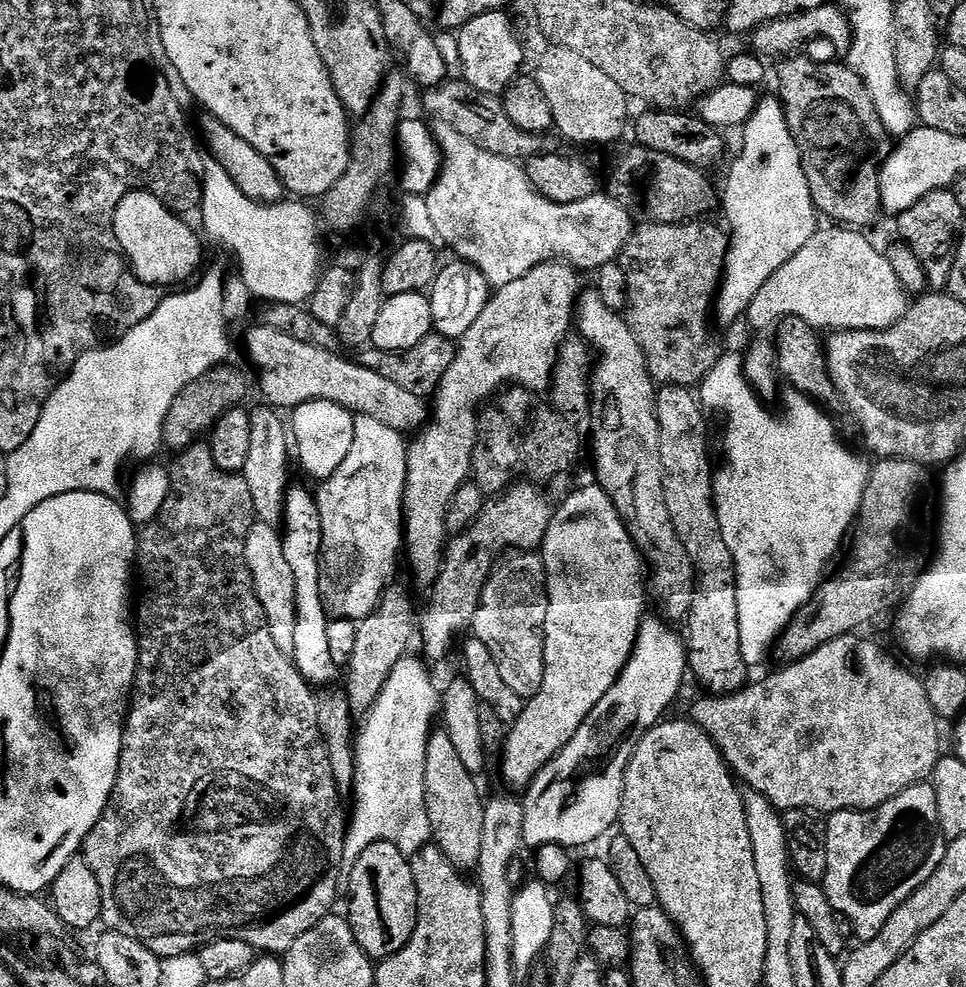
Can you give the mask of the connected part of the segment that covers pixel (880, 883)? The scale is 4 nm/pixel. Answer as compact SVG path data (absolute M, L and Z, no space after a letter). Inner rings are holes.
M930 782L915 784L902 794L890 798L882 806L872 808L869 812L834 812L827 817L826 854L828 855L828 869L822 881L824 892L830 898L830 906L845 921L852 923L856 931L856 940L863 942L875 938L882 926L938 870L938 862L948 849L948 841L944 839L940 823L938 822L938 798L934 786Z

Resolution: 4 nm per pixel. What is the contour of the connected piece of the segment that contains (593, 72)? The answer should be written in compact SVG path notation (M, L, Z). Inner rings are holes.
M549 47L549 52L544 52L540 56L540 61L536 64L534 75L538 86L542 86L542 90L546 93L546 102L550 102L550 114L555 131L561 137L565 136L568 140L573 140L576 144L612 144L624 132L624 127L629 127L630 116L628 120L628 104L630 98L622 90L622 86L618 86L618 82L614 82L614 78L610 78L604 71L598 70L598 66L594 66L594 62L590 62L587 58L582 58L582 54L578 54L569 48Z

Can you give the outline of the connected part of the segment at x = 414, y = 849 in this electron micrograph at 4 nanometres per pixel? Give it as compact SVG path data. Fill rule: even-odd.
M409 654L394 666L382 694L378 698L372 711L367 713L368 720L358 732L355 741L356 753L356 782L354 797L356 809L351 809L350 823L346 828L344 838L344 868L351 870L362 858L362 850L366 846L374 846L374 842L394 842L398 850L409 858L429 847L433 839L432 823L426 814L426 790L424 789L424 775L426 774L426 748L428 739L432 737L434 725L442 712L442 696L436 692L436 684L428 673L429 665L423 659L415 660L415 655Z

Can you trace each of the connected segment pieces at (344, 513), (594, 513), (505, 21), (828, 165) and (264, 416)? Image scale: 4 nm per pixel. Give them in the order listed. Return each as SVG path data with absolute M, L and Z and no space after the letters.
M357 416L354 422L354 443L342 466L329 480L319 485L316 505L322 518L322 550L320 551L320 593L324 611L338 620L364 620L380 605L386 589L393 583L396 555L402 552L402 517L404 487L408 469L408 444L399 432L382 426L374 418Z
M598 486L592 488L580 488L577 492L572 492L552 513L552 521L546 530L546 538L542 545L542 555L544 557L544 572L548 575L548 609L546 610L546 622L544 623L544 673L542 674L542 690L534 694L526 701L522 710L522 718L518 718L516 724L511 725L508 733L508 741L504 743L500 772L504 775L504 780L512 788L527 789L533 778L555 758L565 746L578 734L582 722L602 702L606 690L616 684L616 679L622 674L622 670L627 666L628 659L632 656L632 651L636 646L636 639L640 633L640 624L646 619L644 612L644 596L646 600L646 568L640 559L640 552L634 546L614 502Z
M507 11L478 14L478 18L470 18L466 26L458 29L459 75L482 94L499 97L523 69L524 48L508 15Z
M801 54L793 55L791 58L785 59L784 64L780 68L780 93L778 99L784 105L784 120L788 123L790 134L794 138L794 142L800 151L802 158L802 170L806 174L806 182L810 186L810 194L813 202L816 203L817 213L821 217L829 216L829 221L835 222L840 226L847 226L853 230L867 229L867 224L872 224L876 220L876 215L881 215L880 206L880 166L888 158L890 151L890 137L888 132L882 126L882 120L878 118L878 110L874 106L874 98L870 98L870 90L866 90L866 86L862 82L862 78L858 78L852 68L840 64L815 64L812 60L807 60Z
M271 406L252 408L250 422L250 450L242 475L250 486L250 498L254 498L254 510L261 524L279 525L284 518L284 499L290 487L288 481L288 456L290 460L290 428L279 411Z

